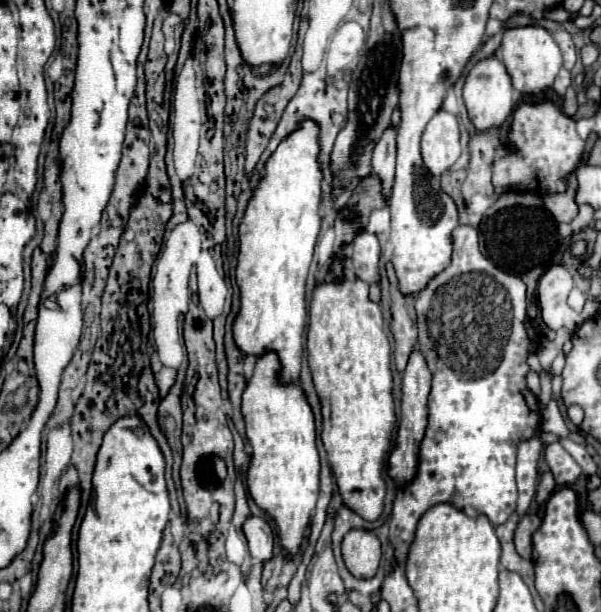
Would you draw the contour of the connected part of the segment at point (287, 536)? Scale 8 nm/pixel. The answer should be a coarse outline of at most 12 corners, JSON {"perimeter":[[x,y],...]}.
{"perimeter":[[275,352],[243,392],[247,488],[291,560],[319,496],[311,406]]}

